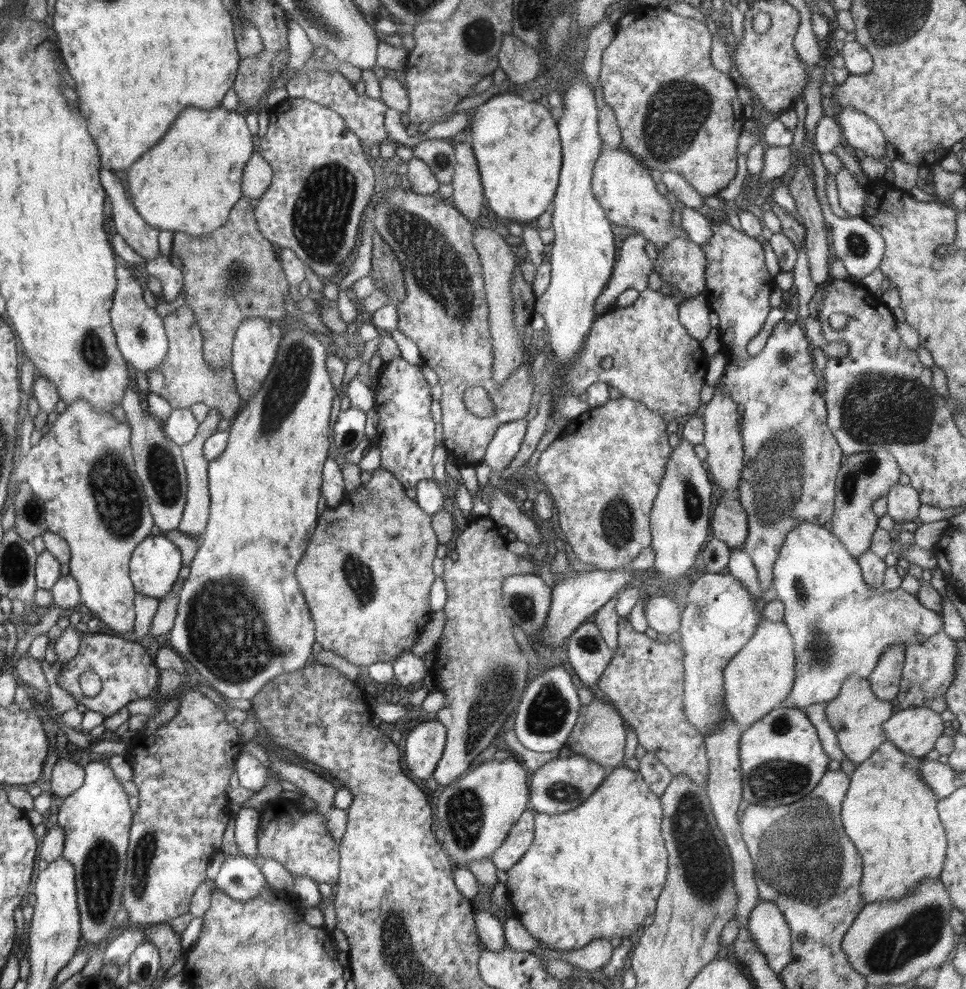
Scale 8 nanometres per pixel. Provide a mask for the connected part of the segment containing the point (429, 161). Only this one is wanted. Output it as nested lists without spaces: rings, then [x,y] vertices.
[[[426,139],[420,141],[413,148],[413,156],[423,160],[430,168],[439,185],[452,184],[452,177],[455,167],[455,148],[451,140]]]

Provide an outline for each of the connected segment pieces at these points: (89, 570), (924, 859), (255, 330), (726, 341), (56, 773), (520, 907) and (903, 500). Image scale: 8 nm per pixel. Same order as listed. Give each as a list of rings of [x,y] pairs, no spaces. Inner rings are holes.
[[[75,400],[72,404],[68,404],[64,413],[60,413],[58,418],[54,422],[52,428],[50,428],[49,433],[43,435],[40,439],[40,442],[36,445],[32,445],[30,451],[26,456],[20,456],[20,452],[15,457],[16,468],[14,468],[14,478],[15,480],[15,489],[16,491],[19,487],[19,484],[26,480],[32,492],[40,500],[42,500],[45,506],[44,519],[47,527],[47,531],[52,532],[53,534],[58,534],[62,537],[63,540],[67,543],[67,546],[70,550],[70,575],[74,577],[78,587],[80,588],[80,599],[84,603],[84,606],[92,612],[92,616],[98,617],[101,619],[108,628],[114,630],[118,633],[133,632],[133,626],[135,623],[135,604],[134,597],[136,597],[136,592],[131,582],[129,575],[129,566],[130,557],[134,553],[134,549],[138,544],[142,543],[144,539],[148,536],[151,536],[152,528],[154,528],[153,517],[149,511],[148,501],[143,489],[143,484],[139,479],[139,476],[136,476],[134,472],[134,462],[133,454],[131,451],[131,426],[127,422],[120,422],[114,418],[114,415],[111,412],[103,412],[103,410],[95,410],[92,408],[85,400]]]
[[[893,742],[881,744],[868,760],[856,765],[841,807],[846,834],[864,860],[861,895],[866,903],[898,900],[925,878],[938,879],[947,851],[947,836],[937,811],[936,795],[920,774],[923,758],[904,754]]]
[[[259,317],[248,318],[246,321],[242,321],[241,326],[236,329],[230,365],[234,375],[236,390],[242,403],[249,402],[260,390],[260,387],[263,386],[263,382],[274,364],[282,337],[282,330],[278,322],[268,321],[268,319]]]
[[[729,222],[711,224],[711,229],[713,232],[712,237],[706,243],[701,245],[701,249],[704,251],[706,259],[705,279],[707,286],[707,301],[711,310],[718,314],[721,352],[727,359],[725,371],[720,379],[721,382],[718,387],[722,387],[723,391],[728,393],[734,399],[734,402],[744,406],[744,415],[741,418],[741,435],[742,444],[744,447],[744,458],[741,474],[742,485],[737,488],[738,500],[740,500],[740,504],[746,511],[748,518],[748,538],[746,538],[743,552],[748,556],[748,558],[750,558],[750,560],[752,560],[754,566],[756,567],[760,589],[770,593],[773,585],[772,577],[774,563],[776,563],[776,559],[778,559],[778,553],[780,553],[780,549],[782,549],[782,545],[784,545],[786,537],[788,537],[788,534],[796,528],[796,524],[806,521],[823,526],[825,523],[830,521],[835,505],[835,480],[837,477],[837,472],[841,467],[841,458],[844,454],[827,425],[827,408],[824,397],[820,395],[816,388],[816,386],[818,386],[818,378],[816,378],[816,374],[814,373],[815,362],[812,355],[812,344],[806,336],[805,331],[800,328],[798,324],[789,323],[783,319],[773,328],[765,347],[759,354],[751,356],[746,351],[748,342],[750,342],[750,340],[752,340],[752,338],[754,338],[754,336],[762,330],[762,327],[766,322],[768,312],[770,312],[771,309],[770,293],[772,292],[775,283],[773,276],[770,275],[770,273],[768,273],[768,269],[766,269],[762,244],[756,241],[754,237],[748,236],[744,231],[734,229]],[[784,354],[788,354],[788,359],[786,359],[786,362],[782,360],[782,356],[784,356]]]
[[[59,758],[52,770],[50,780],[50,790],[61,800],[63,797],[70,796],[85,779],[85,770],[76,762],[70,759]]]
[[[620,766],[608,775],[602,784],[594,791],[594,794],[588,798],[588,801],[580,803],[576,808],[562,814],[544,814],[535,813],[535,833],[533,843],[530,848],[522,855],[522,858],[508,870],[505,886],[507,887],[507,898],[514,904],[513,912],[517,919],[524,925],[524,928],[538,940],[552,950],[564,949],[564,952],[573,949],[584,948],[594,939],[610,939],[612,936],[632,936],[634,932],[640,930],[644,924],[646,916],[654,914],[658,897],[664,888],[667,879],[667,850],[665,840],[661,835],[661,822],[663,819],[663,810],[658,797],[649,789],[643,776],[639,771],[629,769],[627,766]]]
[[[900,482],[890,488],[887,498],[887,513],[896,523],[911,522],[918,517],[921,502],[918,491]]]

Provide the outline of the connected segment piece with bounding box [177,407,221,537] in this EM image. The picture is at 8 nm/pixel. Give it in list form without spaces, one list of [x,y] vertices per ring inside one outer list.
[[[214,407],[210,408],[207,417],[199,423],[199,427],[197,428],[194,438],[190,442],[181,446],[181,457],[183,458],[183,463],[185,464],[187,472],[187,501],[177,530],[180,531],[180,533],[186,533],[186,536],[202,536],[208,523],[210,495],[207,472],[209,461],[205,459],[203,446],[205,440],[216,432],[216,428],[218,428],[220,420],[220,411]]]

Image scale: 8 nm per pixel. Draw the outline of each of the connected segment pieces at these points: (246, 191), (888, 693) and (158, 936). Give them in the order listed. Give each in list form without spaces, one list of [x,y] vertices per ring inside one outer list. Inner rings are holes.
[[[259,151],[252,153],[251,159],[242,173],[241,194],[255,201],[259,199],[272,184],[274,171]]]
[[[904,644],[889,646],[882,652],[878,665],[874,667],[874,671],[867,678],[870,681],[871,689],[880,700],[891,701],[893,698],[897,698],[904,660]]]
[[[168,921],[164,923],[152,923],[144,929],[147,940],[152,943],[160,955],[162,968],[168,970],[176,959],[184,959],[188,950],[182,946],[180,934],[171,929]]]

